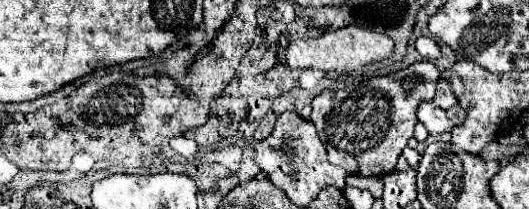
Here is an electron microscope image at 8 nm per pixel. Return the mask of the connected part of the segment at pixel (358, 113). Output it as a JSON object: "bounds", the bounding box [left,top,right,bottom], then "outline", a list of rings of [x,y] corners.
{"bounds":[311,61,439,177],"outline":[[[419,61],[397,73],[371,77],[359,85],[319,93],[313,99],[311,121],[327,149],[331,165],[361,177],[381,177],[391,173],[403,147],[413,137],[417,105],[433,99],[439,75],[439,69],[431,61]]]}

